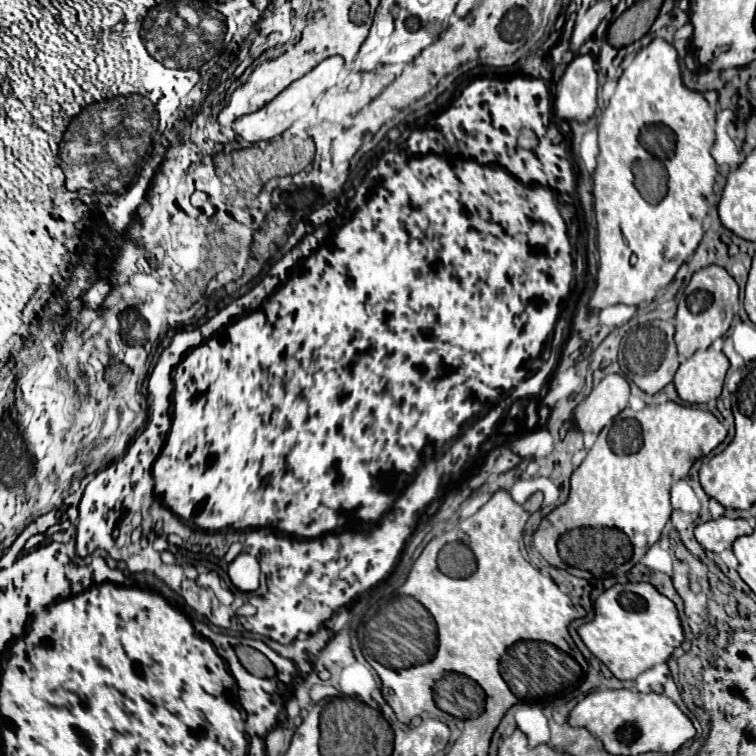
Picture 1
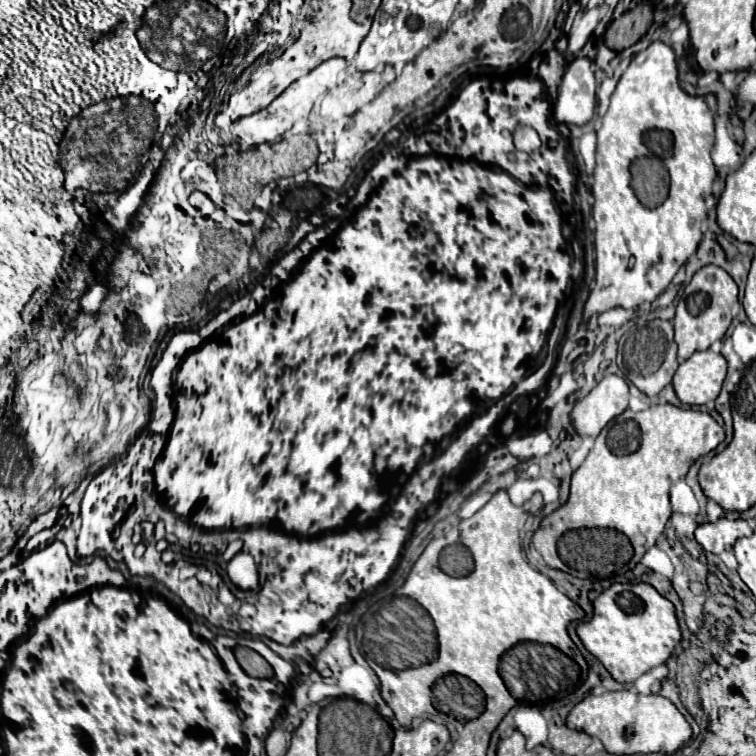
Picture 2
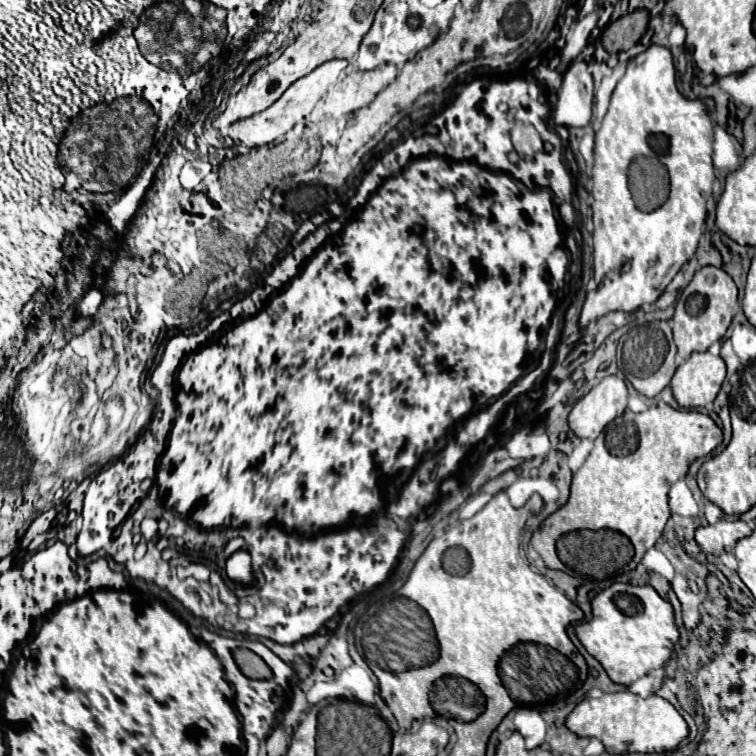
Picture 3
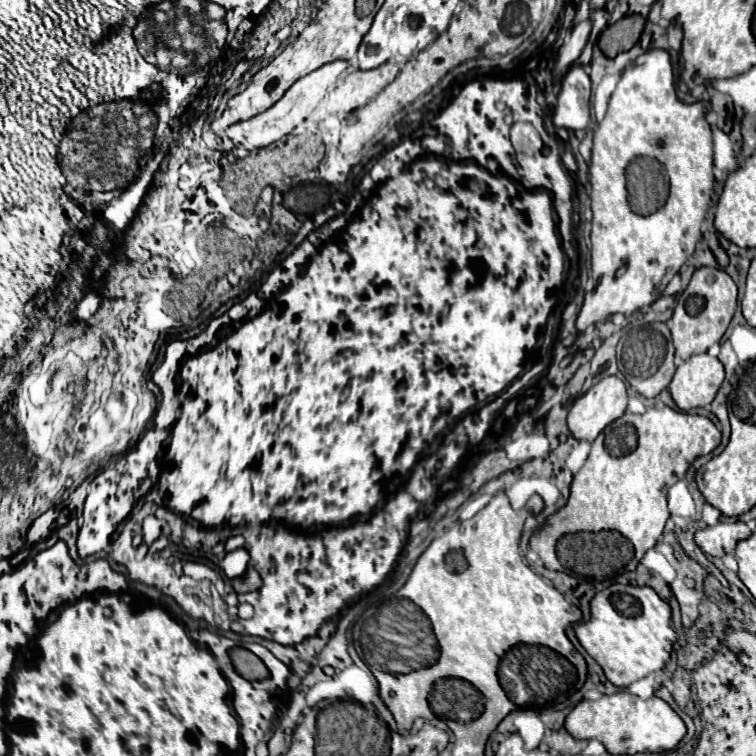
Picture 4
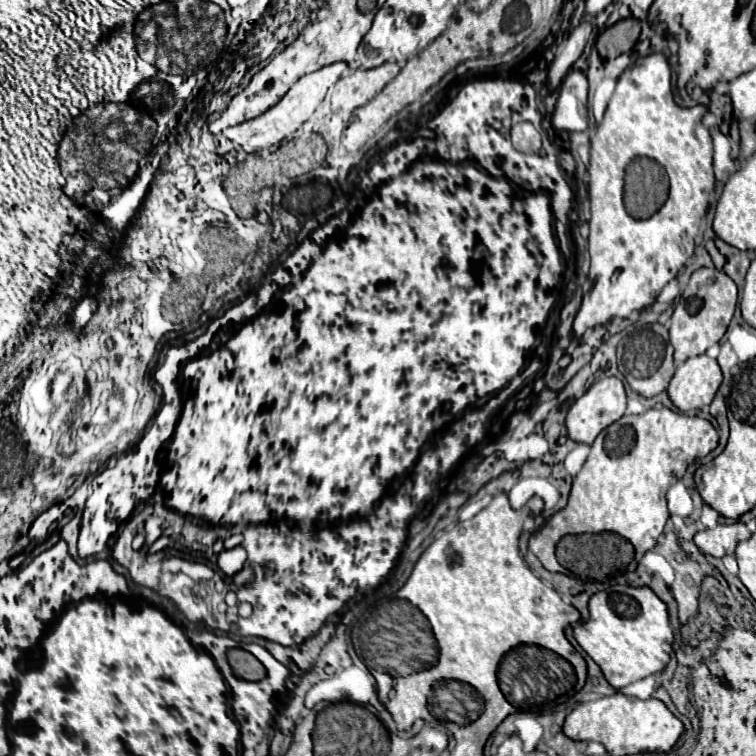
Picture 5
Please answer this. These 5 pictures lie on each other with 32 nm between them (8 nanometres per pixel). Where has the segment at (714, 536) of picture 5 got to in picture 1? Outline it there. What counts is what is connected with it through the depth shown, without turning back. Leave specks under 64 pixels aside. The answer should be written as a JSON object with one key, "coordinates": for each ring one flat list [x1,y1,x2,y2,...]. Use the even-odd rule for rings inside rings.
{"coordinates":[[720,516,718,520,700,522,694,528,696,540,704,546,704,550,710,552,722,552,726,548,732,548,734,540,744,534,752,534,752,526,744,518,734,520,734,518]]}

